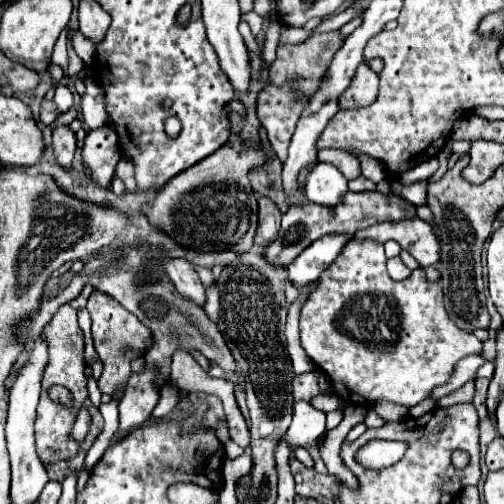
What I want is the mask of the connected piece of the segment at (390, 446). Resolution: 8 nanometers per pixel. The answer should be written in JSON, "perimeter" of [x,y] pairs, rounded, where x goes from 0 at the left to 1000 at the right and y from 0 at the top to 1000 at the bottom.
{"perimeter":[[[742,871],[710,893],[710,917],[734,933],[756,933],[790,917],[806,897],[806,877]]]}

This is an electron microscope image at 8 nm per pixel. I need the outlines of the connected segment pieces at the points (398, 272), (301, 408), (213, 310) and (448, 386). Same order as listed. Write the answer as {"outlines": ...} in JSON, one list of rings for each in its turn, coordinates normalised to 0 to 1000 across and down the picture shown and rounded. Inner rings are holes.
{"outlines":[[[[786,508],[786,512],[774,512],[770,516],[770,544],[782,552],[782,556],[802,556],[813,548],[813,536],[802,528],[802,520]]],[[[607,794],[583,798],[579,841],[567,857],[567,873],[579,885],[599,885],[615,893],[615,881],[647,857],[647,821],[619,810]]],[[[421,563],[421,567],[409,575],[409,587],[413,587],[413,595],[409,595],[405,615],[409,615],[409,623],[413,623],[413,631],[417,631],[421,639],[433,639],[437,603],[433,603],[433,571],[429,571],[429,563]]],[[[933,702],[933,706],[921,706],[921,710],[905,722],[905,734],[901,734],[901,742],[893,746],[893,754],[889,754],[885,762],[877,762],[877,766],[865,766],[865,770],[853,778],[849,790],[859,790],[869,796],[869,790],[877,790],[877,786],[901,778],[905,770],[913,770],[921,758],[940,754],[944,734],[948,734],[960,718],[964,718],[964,714],[960,714],[956,702]]]]}

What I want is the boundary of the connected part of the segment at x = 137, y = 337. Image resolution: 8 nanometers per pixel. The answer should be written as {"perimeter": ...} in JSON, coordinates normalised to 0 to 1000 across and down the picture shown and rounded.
{"perimeter":[[[187,579],[175,595],[175,619],[183,631],[183,667],[187,667],[187,687],[190,698],[198,702],[202,718],[206,718],[206,738],[194,754],[194,770],[202,774],[202,782],[214,782],[222,790],[234,790],[238,778],[250,770],[250,758],[262,742],[258,734],[258,714],[266,706],[266,698],[290,698],[294,687],[302,683],[302,659],[254,615],[246,615],[246,607],[238,607],[238,599],[230,599],[222,587],[206,583],[206,579]]]}

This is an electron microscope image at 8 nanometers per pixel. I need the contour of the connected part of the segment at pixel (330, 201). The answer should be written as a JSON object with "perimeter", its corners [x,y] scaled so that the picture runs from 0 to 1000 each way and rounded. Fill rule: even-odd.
{"perimeter":[[[631,321],[607,361],[603,361],[603,385],[615,401],[667,409],[690,381],[690,357],[679,349],[679,341],[663,325]]]}

